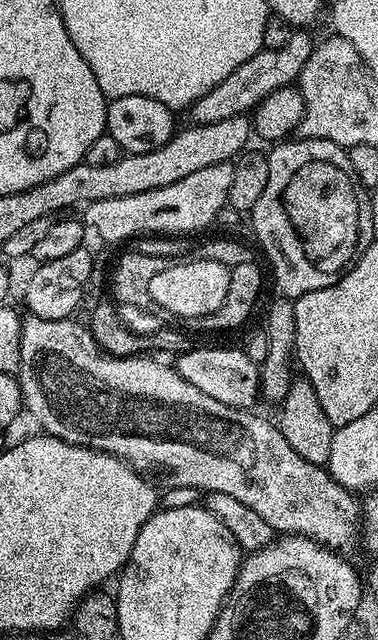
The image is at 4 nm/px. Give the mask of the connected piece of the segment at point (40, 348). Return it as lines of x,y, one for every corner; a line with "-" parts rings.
28,314
22,320
22,350
20,351
20,370
18,379
20,381
20,395
22,397
23,407
29,412
38,423
41,424
43,431
50,436
57,436
60,440
65,440
71,444
77,444
83,448
93,448
99,452
109,452
112,456
124,460
129,466
140,473
141,476
155,482
157,485
165,484
168,488
201,488
201,493
207,494
217,492
218,494
230,494
230,498
238,498
242,506
250,506
254,514
261,518
266,518
270,522
273,533
276,534
295,534
310,538
315,544
322,544
326,548
333,550
345,550
352,544
356,532
358,536
358,525
362,520
362,506
358,500
355,500
353,493
349,489
340,485
329,475
327,467
319,464
306,462
296,450
286,442
286,438
280,432
275,423
263,420
260,416
255,416
255,411
245,410
243,408
231,408
222,402
214,402
210,394
202,394
198,386
190,386
177,374
175,367
159,364
153,357
148,354
139,356
121,356
119,358
109,356
98,346
98,342
88,331
83,323
80,324
76,318
67,320
47,320

